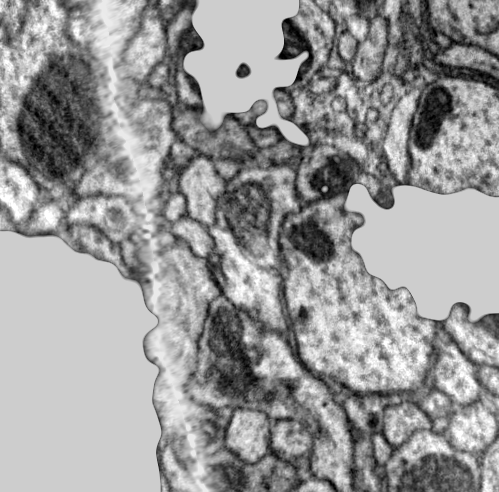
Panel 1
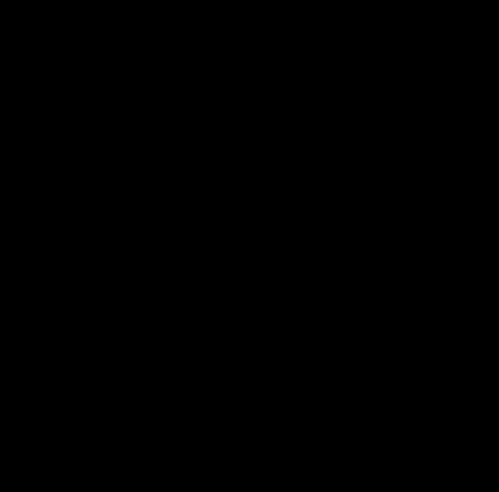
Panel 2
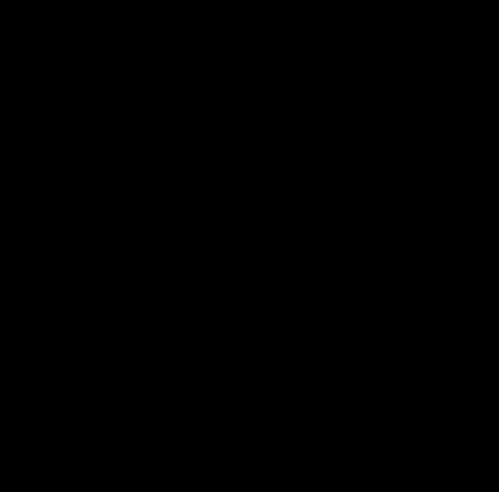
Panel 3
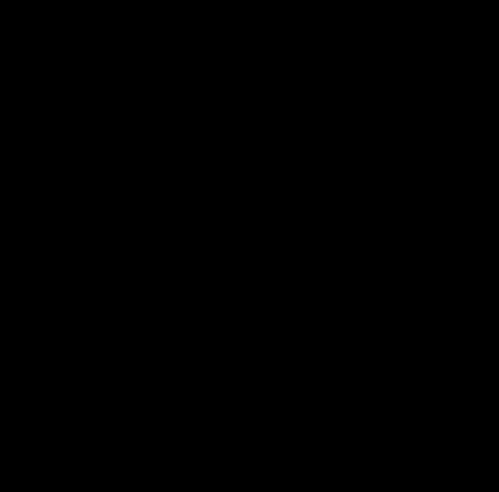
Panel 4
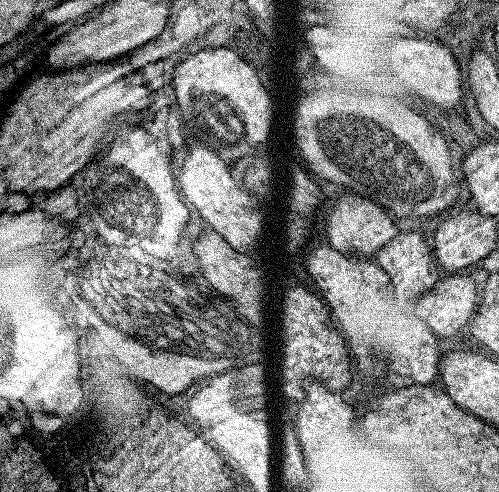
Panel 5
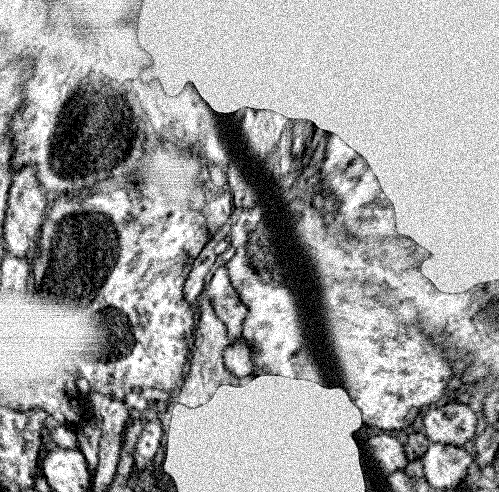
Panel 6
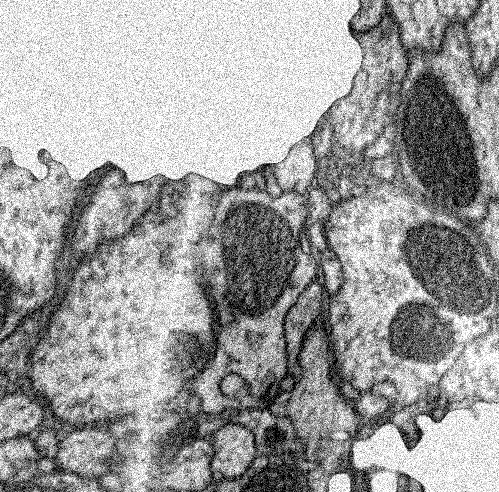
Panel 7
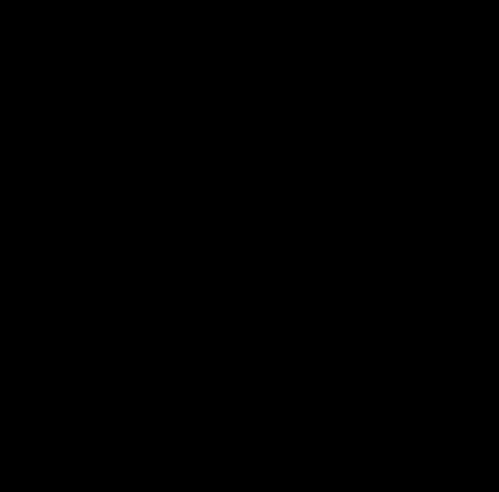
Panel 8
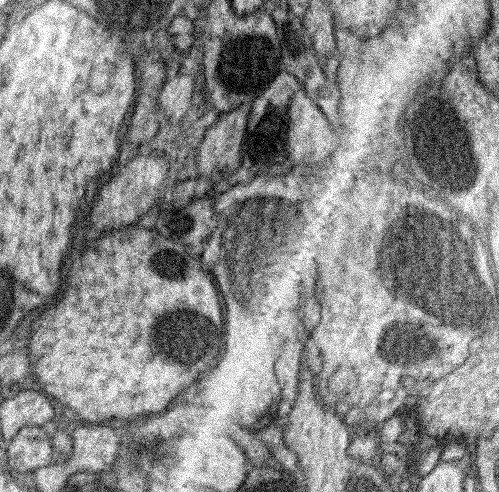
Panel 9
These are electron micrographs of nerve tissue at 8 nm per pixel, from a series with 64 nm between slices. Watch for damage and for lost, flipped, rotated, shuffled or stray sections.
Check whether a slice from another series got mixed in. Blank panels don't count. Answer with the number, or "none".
5

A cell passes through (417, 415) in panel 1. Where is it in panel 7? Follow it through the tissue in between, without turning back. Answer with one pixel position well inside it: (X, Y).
(84, 450)

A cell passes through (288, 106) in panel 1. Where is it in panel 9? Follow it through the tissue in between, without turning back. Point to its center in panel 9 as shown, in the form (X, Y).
(218, 155)

